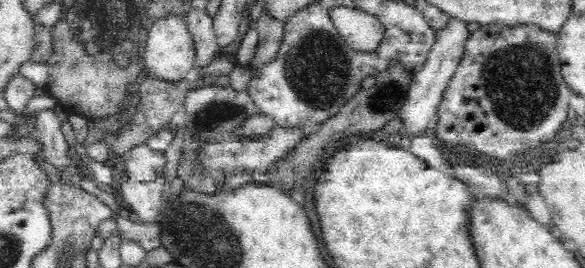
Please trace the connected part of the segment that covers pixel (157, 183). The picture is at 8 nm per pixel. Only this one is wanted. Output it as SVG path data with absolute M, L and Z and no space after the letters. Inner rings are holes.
M163 177L144 183L129 179L120 185L120 191L122 191L122 193L119 196L119 199L123 202L125 207L130 207L134 213L139 215L142 223L155 224L157 217L160 215L162 194L166 190L167 182L168 181Z

